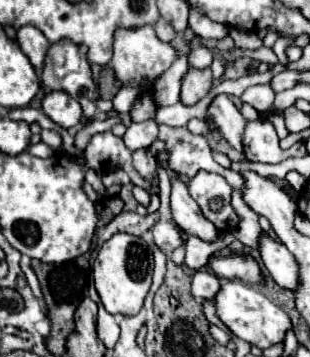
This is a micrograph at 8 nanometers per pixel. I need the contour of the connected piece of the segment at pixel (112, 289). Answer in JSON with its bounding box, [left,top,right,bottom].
[93,233,153,315]

